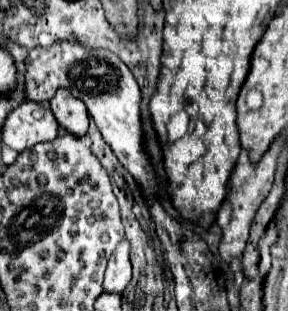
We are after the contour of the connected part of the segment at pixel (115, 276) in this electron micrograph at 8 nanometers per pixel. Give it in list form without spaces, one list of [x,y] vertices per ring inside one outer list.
[[[122,240],[120,246],[116,246],[112,258],[108,260],[106,280],[104,280],[104,292],[116,292],[122,294],[132,278],[132,266],[128,258],[128,242]]]

